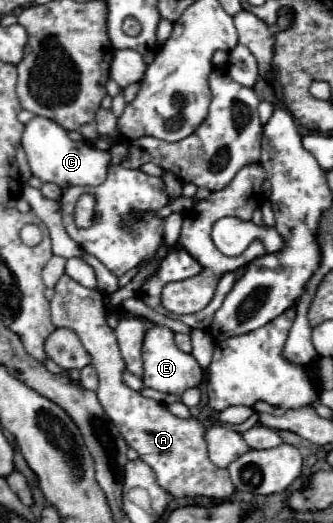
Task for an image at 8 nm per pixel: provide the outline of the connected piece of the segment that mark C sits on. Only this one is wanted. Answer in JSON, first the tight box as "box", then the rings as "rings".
{"box":[21,116,111,188],"rings":[[[35,116],[25,124],[21,144],[27,154],[33,176],[37,176],[41,182],[55,182],[61,188],[97,186],[107,176],[107,164],[111,160],[109,150],[97,150],[87,142],[73,142],[67,130],[63,130],[57,122],[45,116]]]}

